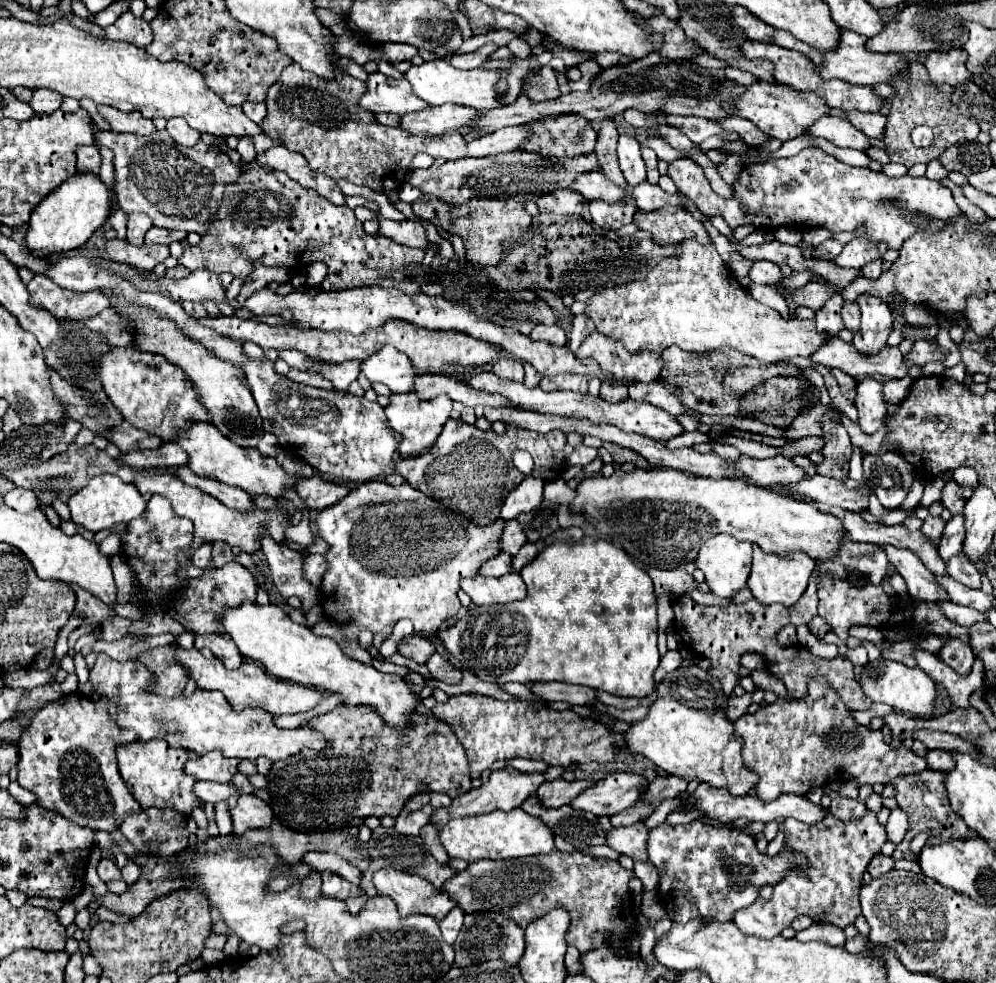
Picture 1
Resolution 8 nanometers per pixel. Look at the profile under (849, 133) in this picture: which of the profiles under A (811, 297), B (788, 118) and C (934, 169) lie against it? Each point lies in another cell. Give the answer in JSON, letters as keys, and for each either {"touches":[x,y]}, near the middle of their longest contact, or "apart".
{"A":"apart","B":{"touches":[815,122]},"C":"apart"}

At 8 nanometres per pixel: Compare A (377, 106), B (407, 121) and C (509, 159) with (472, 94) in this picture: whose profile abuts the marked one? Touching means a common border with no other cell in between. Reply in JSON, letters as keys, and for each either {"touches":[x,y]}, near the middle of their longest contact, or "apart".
{"A":{"touches":[416,94]},"B":{"touches":[458,105]},"C":"apart"}

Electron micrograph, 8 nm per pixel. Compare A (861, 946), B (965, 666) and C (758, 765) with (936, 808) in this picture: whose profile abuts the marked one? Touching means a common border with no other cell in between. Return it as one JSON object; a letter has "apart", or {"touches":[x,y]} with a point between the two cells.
{"A":"apart","B":"apart","C":{"touches":[907,774]}}

